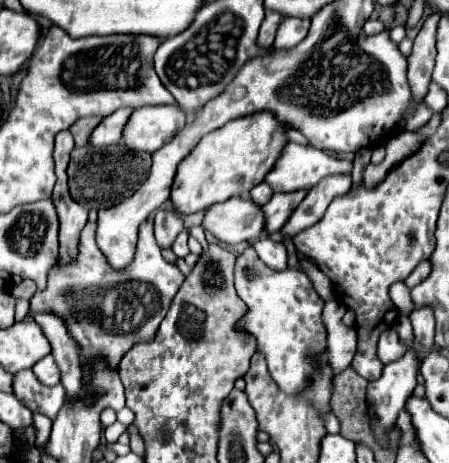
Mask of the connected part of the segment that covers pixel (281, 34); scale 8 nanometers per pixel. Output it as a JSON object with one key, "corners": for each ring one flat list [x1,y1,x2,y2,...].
{"corners":[[282,16,282,26,278,26,274,46,276,48,292,48,308,34,308,30,310,30,310,20,308,18]]}

